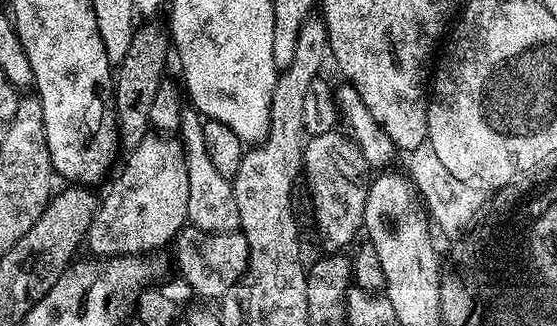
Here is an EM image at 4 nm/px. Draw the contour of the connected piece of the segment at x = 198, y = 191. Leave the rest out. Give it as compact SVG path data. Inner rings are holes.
M194 109L183 110L183 119L177 131L183 144L183 155L189 176L189 212L187 221L198 230L210 234L234 234L239 230L239 217L237 216L237 200L232 183L213 168L209 160L209 152L205 152L205 136L203 135L203 122Z

